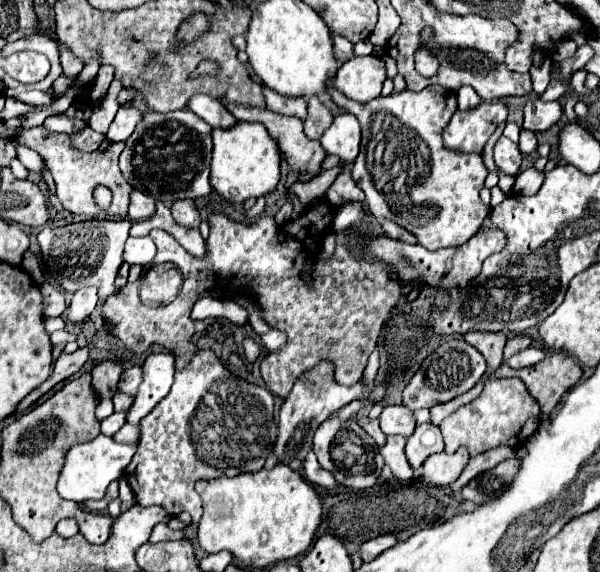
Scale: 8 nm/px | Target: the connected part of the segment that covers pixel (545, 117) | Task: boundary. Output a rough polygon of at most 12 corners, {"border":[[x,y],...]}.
{"border":[[530,99],[524,129],[546,131],[562,117],[558,101]]}

